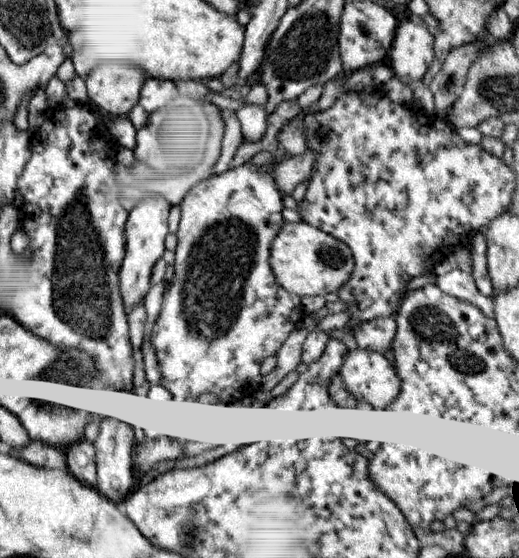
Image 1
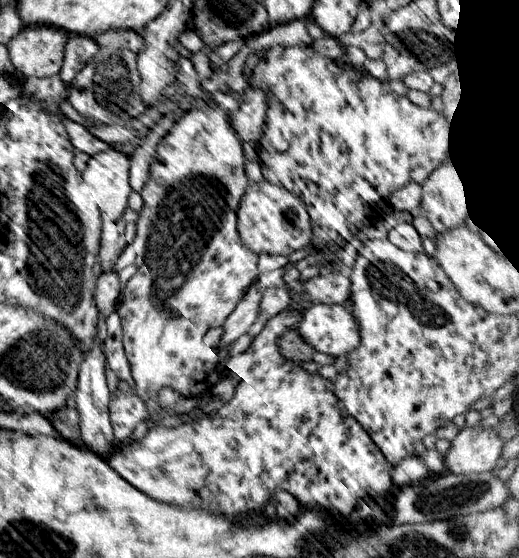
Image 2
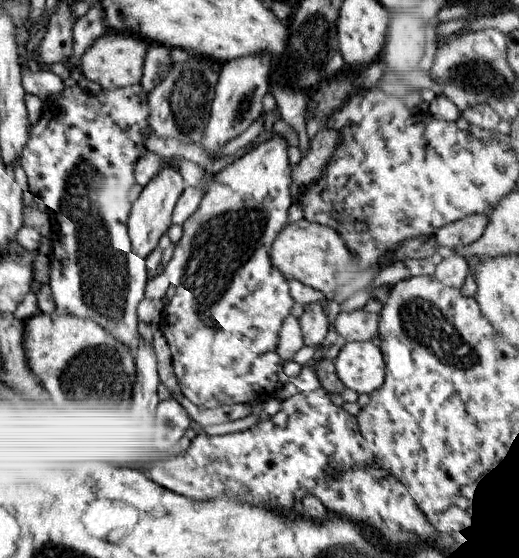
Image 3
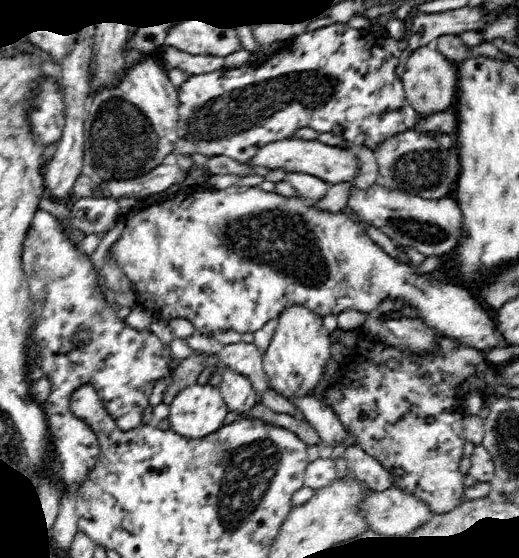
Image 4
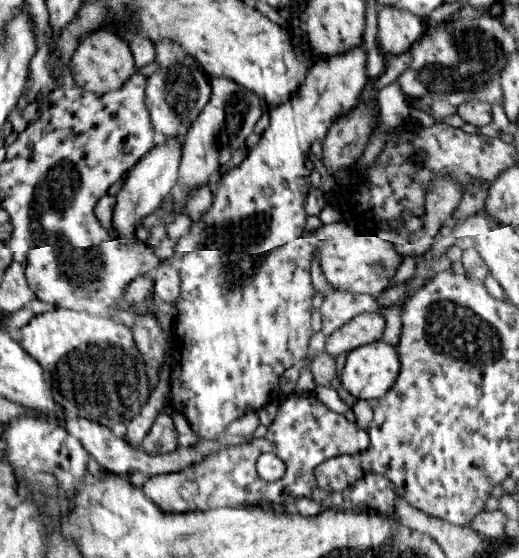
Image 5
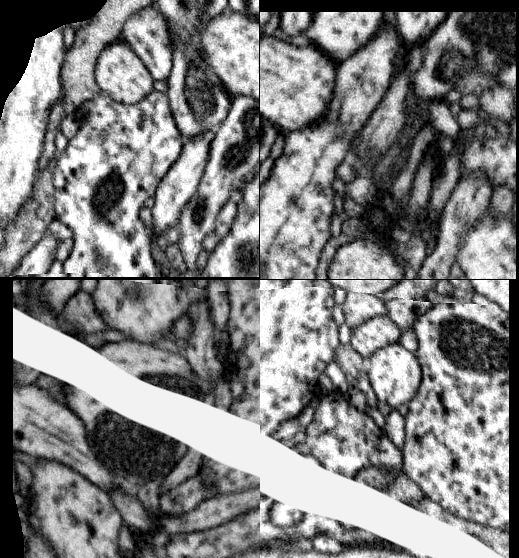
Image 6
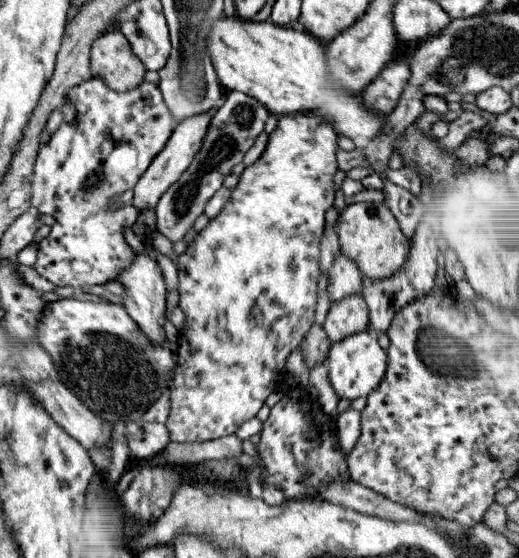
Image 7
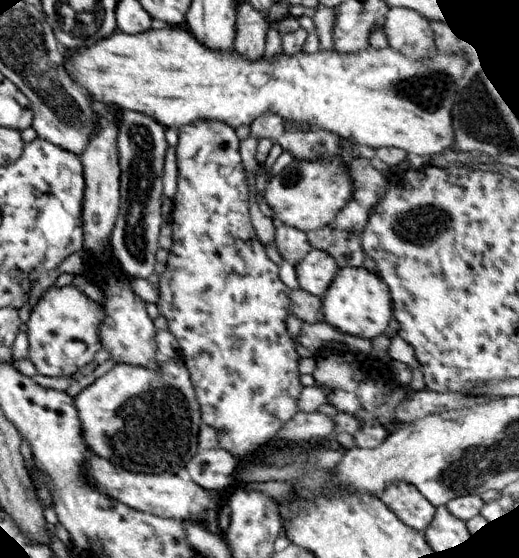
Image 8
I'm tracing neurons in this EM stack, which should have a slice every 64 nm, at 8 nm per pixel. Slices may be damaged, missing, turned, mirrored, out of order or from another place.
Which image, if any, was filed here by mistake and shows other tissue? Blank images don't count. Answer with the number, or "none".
none

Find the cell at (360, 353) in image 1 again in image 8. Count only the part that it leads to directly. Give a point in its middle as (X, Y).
(358, 305)

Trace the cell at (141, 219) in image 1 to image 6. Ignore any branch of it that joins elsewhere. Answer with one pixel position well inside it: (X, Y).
(176, 188)

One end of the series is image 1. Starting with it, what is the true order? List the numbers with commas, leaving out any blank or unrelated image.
1, 2, 3, 4, 5, 6, 7, 8

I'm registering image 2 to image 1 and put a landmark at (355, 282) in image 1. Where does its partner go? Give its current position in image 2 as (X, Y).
(311, 241)

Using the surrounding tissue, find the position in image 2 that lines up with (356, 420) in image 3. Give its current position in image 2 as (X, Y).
(323, 383)

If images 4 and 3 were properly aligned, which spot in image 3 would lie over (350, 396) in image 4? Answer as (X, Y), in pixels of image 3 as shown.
(377, 217)

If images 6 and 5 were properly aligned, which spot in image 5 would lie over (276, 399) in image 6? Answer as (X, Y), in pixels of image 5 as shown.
(240, 392)

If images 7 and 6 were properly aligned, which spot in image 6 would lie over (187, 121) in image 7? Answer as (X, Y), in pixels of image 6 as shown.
(196, 127)

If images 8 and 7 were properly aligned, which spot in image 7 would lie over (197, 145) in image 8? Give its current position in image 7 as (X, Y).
(294, 140)

